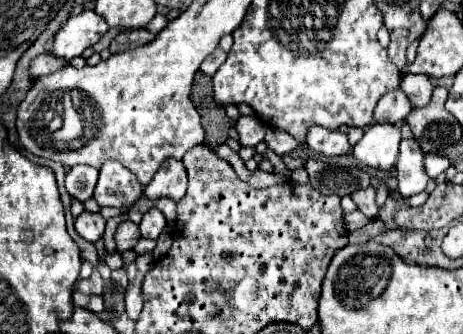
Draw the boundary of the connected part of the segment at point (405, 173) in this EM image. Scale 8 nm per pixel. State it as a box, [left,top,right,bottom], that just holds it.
[398,139,428,197]

